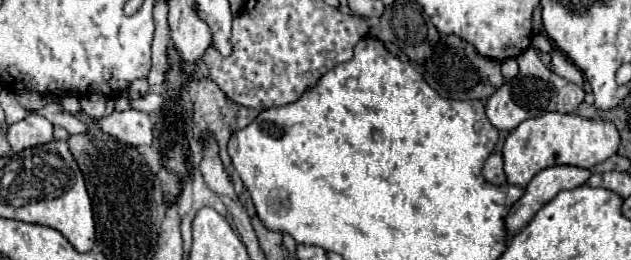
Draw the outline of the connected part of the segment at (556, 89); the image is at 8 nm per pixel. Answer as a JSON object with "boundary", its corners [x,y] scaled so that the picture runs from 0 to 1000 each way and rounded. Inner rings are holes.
{"boundary":[[[835,185],[823,223],[823,285],[800,315],[775,385],[772,385],[772,454],[775,469],[791,492],[791,500],[813,500],[819,492],[819,477],[826,477],[835,454],[845,446],[861,446],[864,431],[908,431],[921,392],[924,392],[924,338],[918,338],[914,323],[899,315],[895,300],[883,292],[876,269],[870,269],[867,254],[861,254],[861,238],[854,231],[851,200],[845,185]],[[895,346],[895,362],[892,362]]]}

